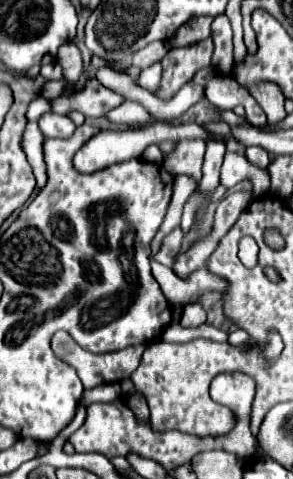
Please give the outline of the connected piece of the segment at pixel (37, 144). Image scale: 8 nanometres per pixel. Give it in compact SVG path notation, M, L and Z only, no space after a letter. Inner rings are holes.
M28 123L28 129L24 133L24 153L34 169L38 187L42 189L46 183L46 163L44 163L44 135L38 123Z

